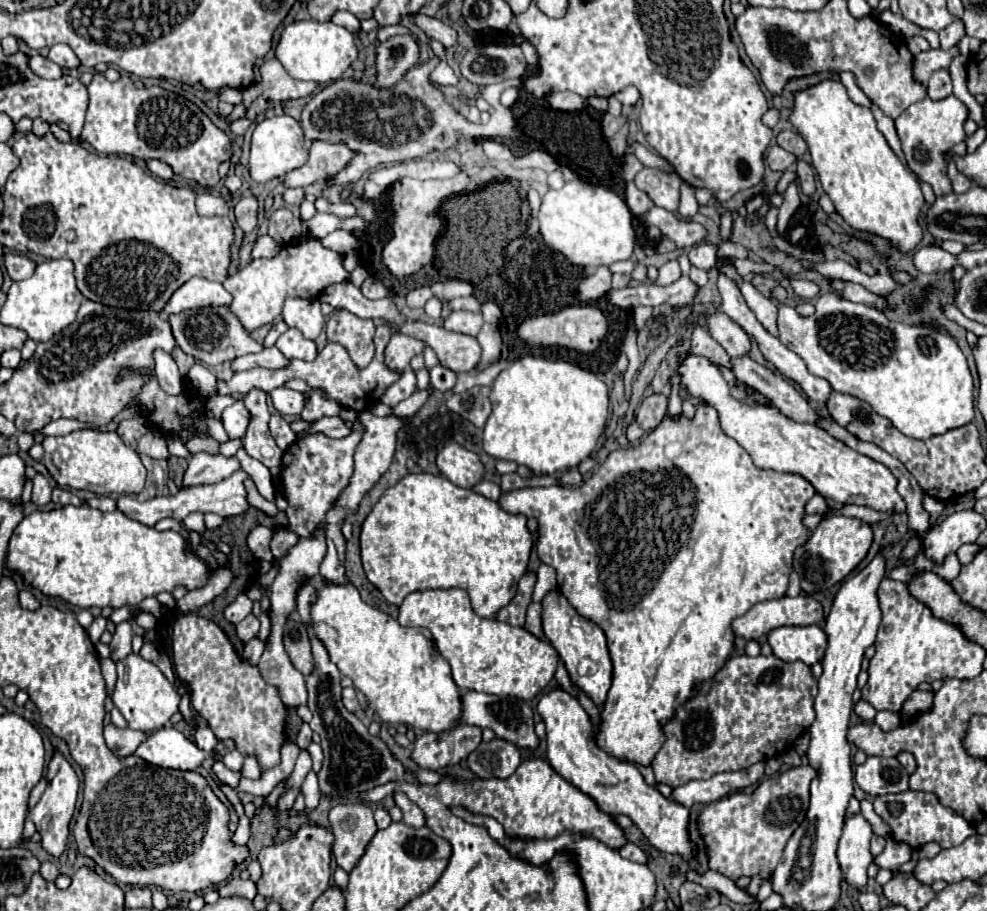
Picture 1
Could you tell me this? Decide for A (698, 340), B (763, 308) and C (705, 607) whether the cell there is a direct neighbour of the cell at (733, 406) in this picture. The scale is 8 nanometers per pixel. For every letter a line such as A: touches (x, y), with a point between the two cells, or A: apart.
A: touches (705, 357)
B: apart
C: touches (749, 453)

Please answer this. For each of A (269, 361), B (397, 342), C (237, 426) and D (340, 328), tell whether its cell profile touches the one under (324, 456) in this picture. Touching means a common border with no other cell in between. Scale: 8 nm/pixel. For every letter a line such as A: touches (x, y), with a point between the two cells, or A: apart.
A: apart
B: apart
C: apart
D: apart

